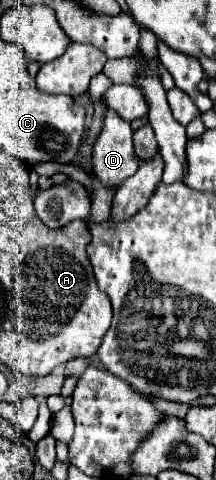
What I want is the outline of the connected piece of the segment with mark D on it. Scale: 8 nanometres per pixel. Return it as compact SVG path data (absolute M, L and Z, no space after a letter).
M105 107L103 127L93 143L93 173L107 185L119 187L139 169L139 157L133 149L133 131L127 121Z

